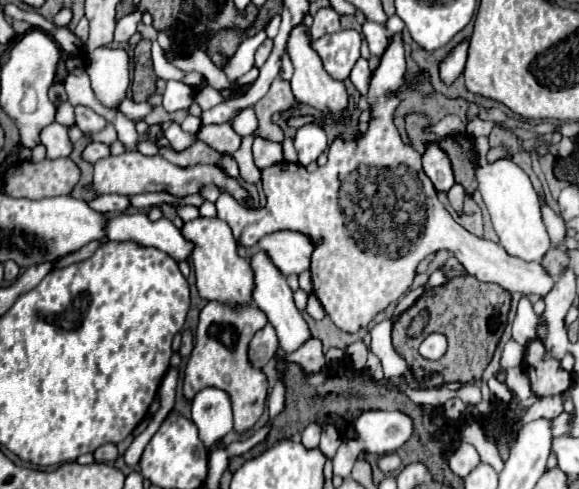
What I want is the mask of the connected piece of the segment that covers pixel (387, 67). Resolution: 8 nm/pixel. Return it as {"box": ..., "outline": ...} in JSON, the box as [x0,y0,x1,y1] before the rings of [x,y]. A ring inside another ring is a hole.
{"box":[215,34,555,332],"outline":[[[397,34],[391,46],[385,50],[381,64],[371,78],[369,96],[366,98],[373,106],[373,116],[369,130],[363,132],[363,138],[359,140],[337,138],[329,146],[327,164],[319,166],[315,172],[307,172],[305,166],[289,162],[279,162],[277,166],[265,168],[263,190],[267,196],[267,204],[261,210],[245,210],[229,194],[221,194],[215,204],[219,218],[231,226],[235,242],[243,248],[255,246],[265,234],[273,234],[277,230],[297,230],[309,234],[317,242],[317,248],[311,258],[313,294],[319,298],[333,324],[345,332],[357,332],[359,328],[365,328],[379,310],[387,308],[401,294],[405,294],[413,282],[417,264],[427,254],[435,254],[439,250],[453,252],[455,258],[463,264],[463,268],[477,280],[497,282],[509,292],[545,296],[555,284],[555,280],[541,268],[539,262],[525,262],[521,258],[513,258],[499,244],[469,234],[443,208],[431,180],[421,168],[421,154],[401,140],[393,124],[393,110],[399,104],[397,92],[403,86],[403,74],[405,74],[405,50],[401,44],[401,34]],[[341,184],[343,184],[343,208],[339,202]],[[371,196],[389,196],[389,198],[383,198],[379,206],[371,208]]]}

